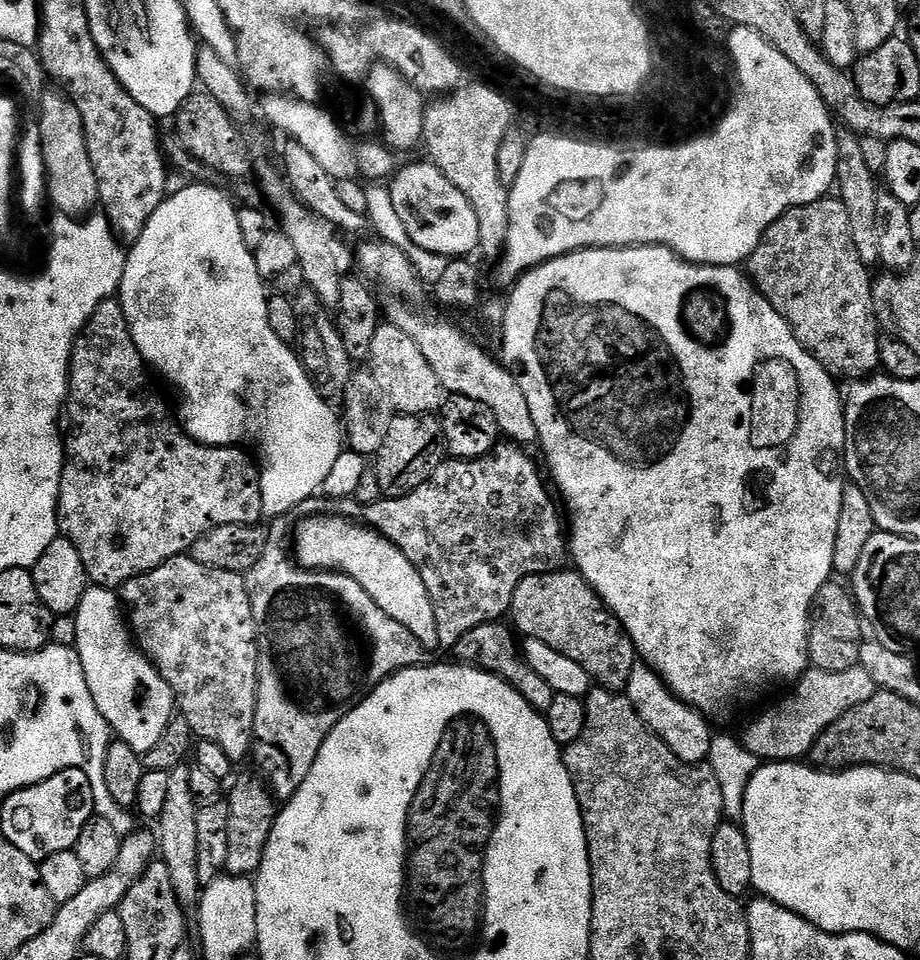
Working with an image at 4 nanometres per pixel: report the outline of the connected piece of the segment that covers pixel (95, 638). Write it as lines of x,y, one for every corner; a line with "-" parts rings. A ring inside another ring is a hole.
90,586
84,591
82,602
74,615
75,650
82,662
82,674
86,674
86,686
94,698
94,706
98,706
115,739
121,740
126,746
130,746
130,750
141,754
154,750
158,738
162,738
162,730
166,730
174,715
174,697
162,674
158,674
158,670
148,661
147,656
137,648
126,623
119,595
110,588

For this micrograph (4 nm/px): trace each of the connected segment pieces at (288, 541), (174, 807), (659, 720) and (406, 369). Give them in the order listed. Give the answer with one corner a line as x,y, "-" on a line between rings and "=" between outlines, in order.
276,518
271,521
271,524
272,528
267,529
268,537
266,546
262,550
262,558
258,558
258,562
254,562
254,566
246,573
250,606
254,610
254,618
258,625
258,640
262,645
256,709
252,715
252,735
259,742
253,743
250,756
251,759
256,759
256,764
260,767
261,774
264,775
263,783
272,796
277,801
287,802
300,789
302,782
306,782
306,774
310,774
310,766
314,766
314,762
318,758
318,750
322,750
326,738
334,730
334,726
338,726
338,722
344,715
356,709
386,677
393,676
395,672
401,672
404,668
419,668
427,665
430,660
428,657
430,652
429,649
421,646
418,638
414,638
414,634
410,634
410,630
406,630
406,626
398,626
398,622
394,622
394,618
382,614
382,610
378,610
374,598
370,598
370,594
366,594
366,590
362,590
362,586
358,586
358,582
354,582
354,578
343,576
340,572
313,572
311,568
301,568
296,563
293,552
294,533
298,527
296,520
=
183,763
177,766
173,772
168,773
170,783
168,783
166,802
158,821
158,827
160,827
158,856
166,866
166,870
170,870
170,883
174,886
174,894
178,898
180,907
185,910
195,909
199,905
202,891
202,885
198,878
198,805
190,794
189,771
189,765
=
643,662
637,663
636,669
630,674
626,695
638,718
642,718
644,725
655,736
662,738
670,750
674,750
678,759
687,764
703,764
707,761
714,735
714,729
708,725
709,717
692,708
685,700
679,700
655,670
=
382,322
369,348
368,370
374,374
388,407
395,415
421,416
435,413
444,401
444,391
437,375
414,340
400,327

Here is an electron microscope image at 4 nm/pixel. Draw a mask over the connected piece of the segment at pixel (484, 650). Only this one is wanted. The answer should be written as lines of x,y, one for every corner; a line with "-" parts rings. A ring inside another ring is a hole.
493,622
474,626
474,630
462,634
462,638
458,638
458,642
450,649
450,652
451,655
456,655
453,656
455,663
463,664
465,668
477,668
502,678
514,690
518,690
518,694
522,694
526,702
530,702
533,710
543,714
546,710
550,710
550,702
554,702
556,692
550,690
550,682
546,682
542,674
530,670
530,666
518,651
518,640
516,644
515,639
517,640
517,637
507,623

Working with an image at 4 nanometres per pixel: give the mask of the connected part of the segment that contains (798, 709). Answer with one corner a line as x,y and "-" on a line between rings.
809,667
808,671
795,681
789,696
777,702
776,708
768,708
742,734
746,750
761,762
796,762
811,753
814,742
842,714
854,706
862,706
866,698
878,691
874,678
862,667
841,672
827,672
821,668

